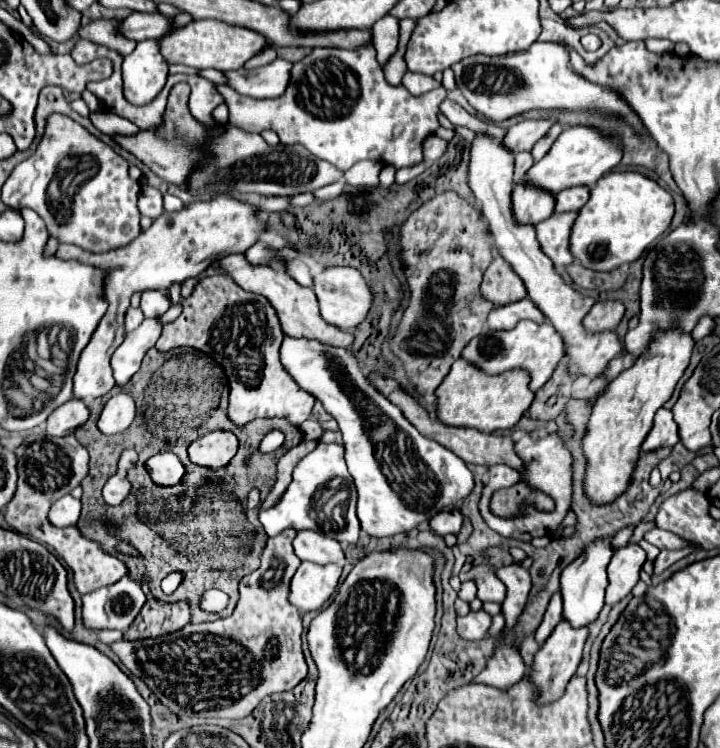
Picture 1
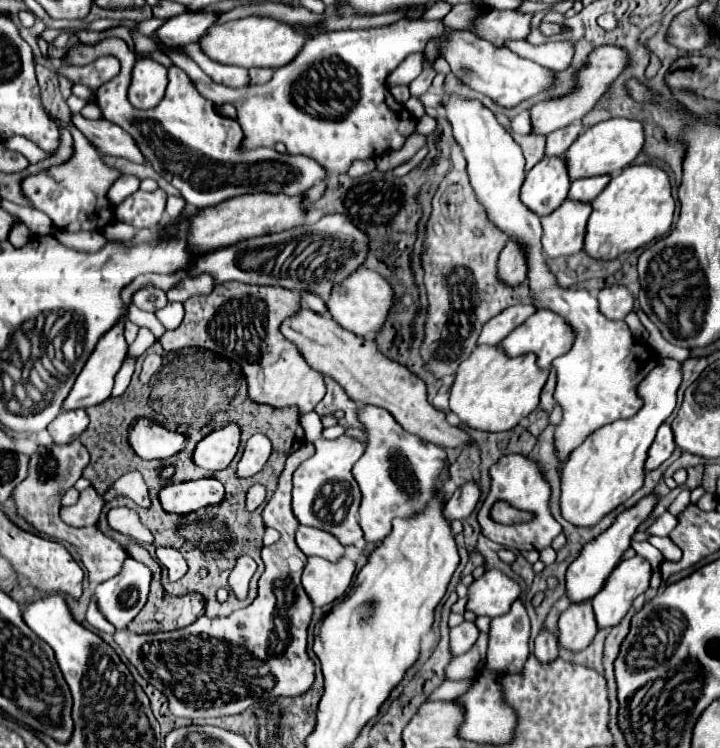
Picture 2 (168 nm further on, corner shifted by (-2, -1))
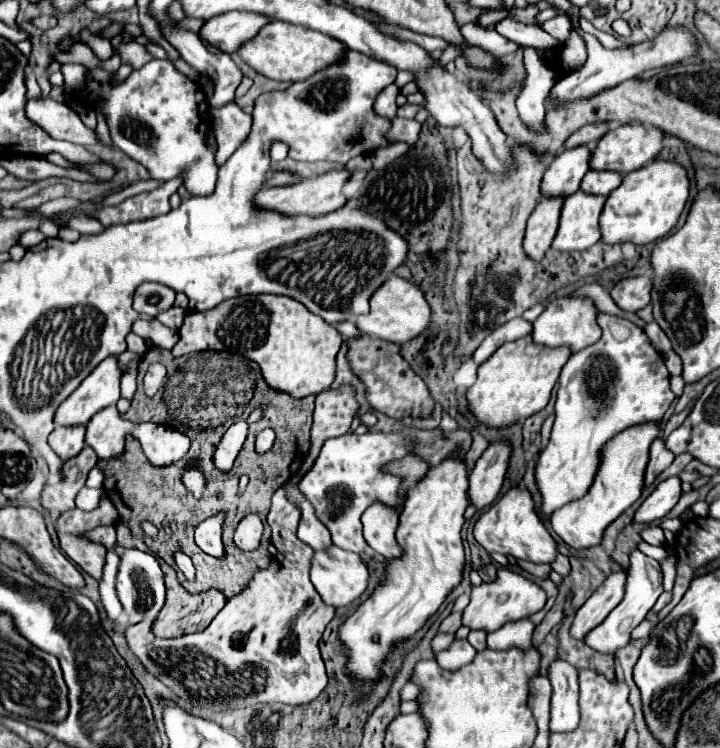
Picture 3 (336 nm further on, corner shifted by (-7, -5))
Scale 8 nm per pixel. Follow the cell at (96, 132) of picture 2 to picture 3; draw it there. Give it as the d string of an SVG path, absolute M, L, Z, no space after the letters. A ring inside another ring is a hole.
M30 99L26 103L26 115L44 131L48 131L54 139L70 141L84 147L100 143L96 129L88 129L78 117L78 113L66 103L58 103L54 99Z

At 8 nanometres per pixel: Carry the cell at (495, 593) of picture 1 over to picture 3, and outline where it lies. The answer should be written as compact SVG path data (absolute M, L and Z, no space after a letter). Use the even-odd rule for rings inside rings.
M498 569L498 577L492 583L482 583L478 587L472 587L470 603L462 613L462 623L468 625L470 629L486 629L496 631L508 621L524 619L536 611L540 611L546 603L546 593L542 587L538 587L534 581L526 579L520 573L514 573L510 569Z

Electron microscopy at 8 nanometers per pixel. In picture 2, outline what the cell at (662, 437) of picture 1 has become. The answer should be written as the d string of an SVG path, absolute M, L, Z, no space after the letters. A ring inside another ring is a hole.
M663 423L657 431L657 437L649 449L649 457L647 457L647 463L645 463L645 471L653 471L657 469L663 461L667 461L671 457L675 449L675 441L673 441L673 433L671 433L671 427L667 423Z

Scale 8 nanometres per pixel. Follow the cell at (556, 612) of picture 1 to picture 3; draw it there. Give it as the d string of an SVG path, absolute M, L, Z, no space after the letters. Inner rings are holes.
M554 659L548 669L552 683L550 731L572 731L578 725L578 671L562 659Z

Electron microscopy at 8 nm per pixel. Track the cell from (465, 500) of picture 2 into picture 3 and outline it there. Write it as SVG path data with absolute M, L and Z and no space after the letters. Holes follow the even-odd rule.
M494 441L472 469L468 477L470 481L468 499L470 505L474 505L478 511L488 507L496 499L504 481L508 457L510 457L510 445L506 441Z

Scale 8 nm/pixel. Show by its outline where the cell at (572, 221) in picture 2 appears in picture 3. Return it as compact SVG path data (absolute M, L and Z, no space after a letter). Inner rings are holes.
M576 191L568 199L564 199L560 211L560 227L552 241L552 249L556 251L586 251L598 239L598 215L604 207L606 197L602 195L586 195Z

